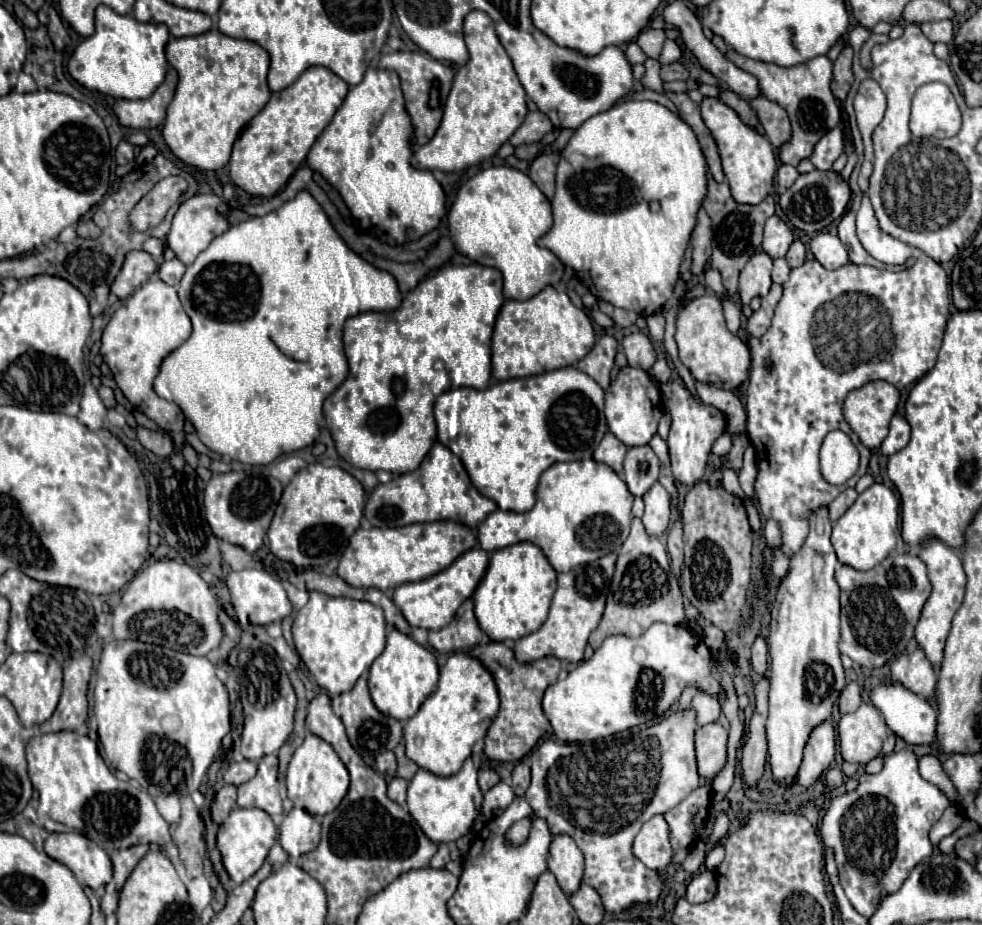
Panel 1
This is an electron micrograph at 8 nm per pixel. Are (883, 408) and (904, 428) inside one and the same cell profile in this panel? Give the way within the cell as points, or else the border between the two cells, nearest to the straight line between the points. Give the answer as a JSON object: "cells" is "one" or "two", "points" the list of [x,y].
{"cells":"two","points":[[878,452],[884,439],[888,436],[891,420],[896,414]]}

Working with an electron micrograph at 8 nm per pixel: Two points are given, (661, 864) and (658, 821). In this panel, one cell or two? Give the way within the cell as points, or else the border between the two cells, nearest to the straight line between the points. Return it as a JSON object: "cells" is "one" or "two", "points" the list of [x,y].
{"cells":"one","points":[[667,854]]}

